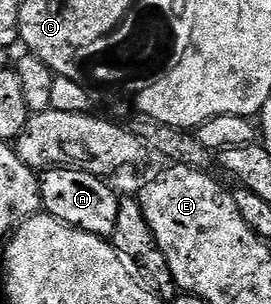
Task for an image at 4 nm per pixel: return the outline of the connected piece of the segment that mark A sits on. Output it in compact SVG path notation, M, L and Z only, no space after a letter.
M52 167L40 175L38 188L42 194L45 214L56 217L69 227L80 229L84 233L109 237L116 229L119 192L109 187L101 175L93 175L75 167Z

